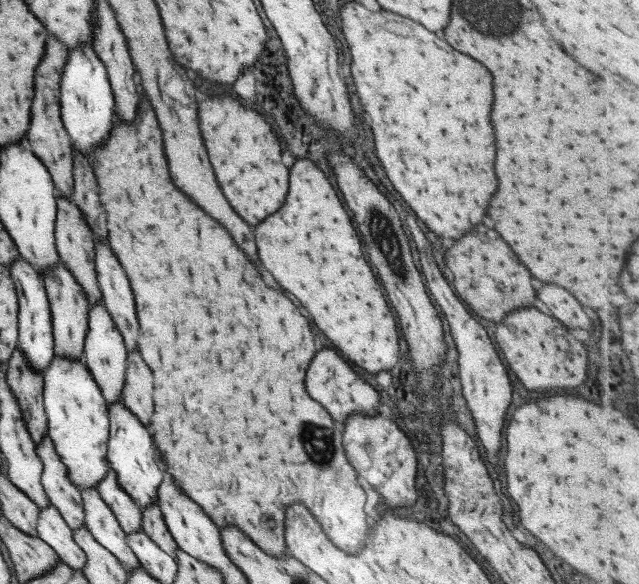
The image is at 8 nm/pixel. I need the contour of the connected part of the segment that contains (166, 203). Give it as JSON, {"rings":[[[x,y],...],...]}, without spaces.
{"rings":[[[140,87],[139,95],[135,121],[126,123],[126,121],[116,118],[109,138],[102,145],[98,145],[92,153],[91,164],[97,180],[99,197],[106,211],[107,240],[123,271],[127,273],[127,279],[129,279],[133,295],[135,295],[137,317],[139,317],[139,327],[141,327],[139,349],[141,349],[143,361],[149,365],[149,369],[153,371],[153,377],[155,377],[155,393],[153,393],[155,405],[153,405],[151,429],[148,431],[153,435],[153,441],[157,443],[155,449],[163,457],[163,461],[167,465],[167,473],[171,473],[175,477],[175,481],[179,481],[179,487],[187,493],[187,497],[191,497],[191,501],[195,501],[213,519],[213,523],[218,528],[223,525],[235,525],[235,527],[243,529],[243,533],[247,533],[247,537],[251,537],[251,541],[255,541],[265,553],[280,557],[288,553],[285,541],[285,509],[293,503],[305,503],[307,509],[313,513],[313,517],[323,527],[323,531],[327,533],[329,541],[333,541],[333,545],[337,545],[339,549],[353,555],[353,553],[361,551],[361,547],[365,545],[367,533],[369,533],[367,515],[363,511],[366,491],[359,485],[355,468],[349,465],[350,461],[347,461],[347,457],[343,453],[343,445],[341,445],[343,425],[335,425],[335,421],[329,417],[329,413],[307,395],[305,385],[303,385],[307,367],[317,353],[311,325],[283,293],[277,293],[275,289],[271,289],[263,283],[259,271],[249,263],[247,255],[233,243],[229,233],[217,221],[213,221],[207,213],[203,213],[193,201],[189,201],[183,193],[179,193],[175,189],[175,185],[169,181],[169,169],[167,169],[167,158],[163,149],[163,136],[159,122],[150,101],[144,96]]]}

